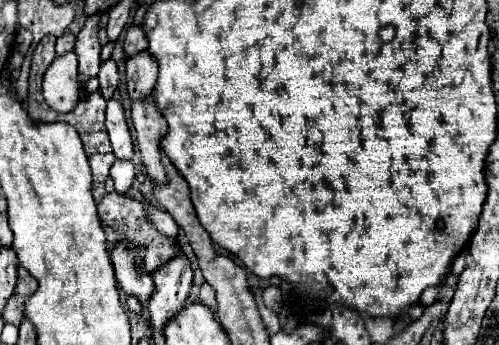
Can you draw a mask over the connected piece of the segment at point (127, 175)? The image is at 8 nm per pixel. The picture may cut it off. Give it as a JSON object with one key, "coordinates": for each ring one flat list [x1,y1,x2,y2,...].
{"coordinates":[[116,160,114,162,114,168,110,170,110,176,114,180,116,192,118,194,124,194,132,186,132,180,134,180,134,164,130,160]]}

